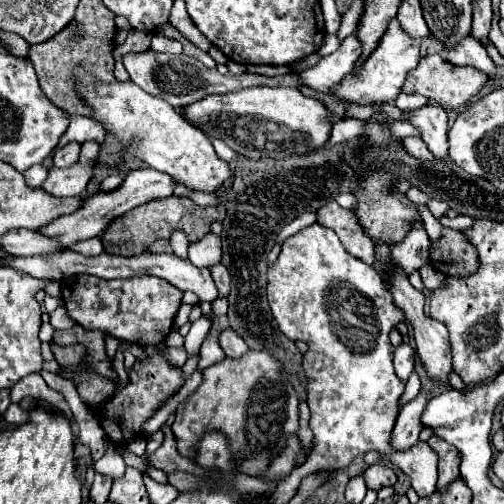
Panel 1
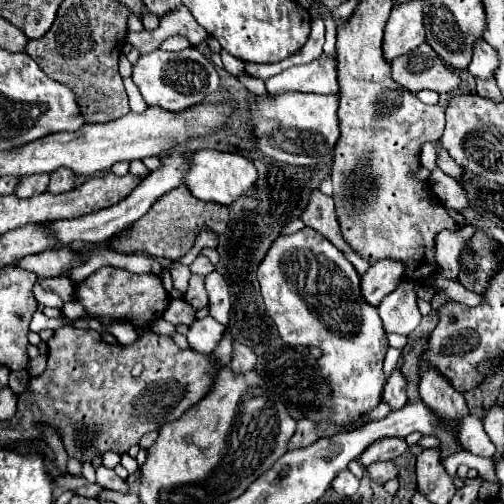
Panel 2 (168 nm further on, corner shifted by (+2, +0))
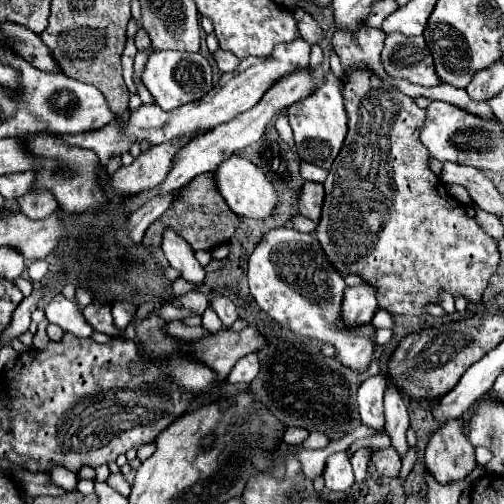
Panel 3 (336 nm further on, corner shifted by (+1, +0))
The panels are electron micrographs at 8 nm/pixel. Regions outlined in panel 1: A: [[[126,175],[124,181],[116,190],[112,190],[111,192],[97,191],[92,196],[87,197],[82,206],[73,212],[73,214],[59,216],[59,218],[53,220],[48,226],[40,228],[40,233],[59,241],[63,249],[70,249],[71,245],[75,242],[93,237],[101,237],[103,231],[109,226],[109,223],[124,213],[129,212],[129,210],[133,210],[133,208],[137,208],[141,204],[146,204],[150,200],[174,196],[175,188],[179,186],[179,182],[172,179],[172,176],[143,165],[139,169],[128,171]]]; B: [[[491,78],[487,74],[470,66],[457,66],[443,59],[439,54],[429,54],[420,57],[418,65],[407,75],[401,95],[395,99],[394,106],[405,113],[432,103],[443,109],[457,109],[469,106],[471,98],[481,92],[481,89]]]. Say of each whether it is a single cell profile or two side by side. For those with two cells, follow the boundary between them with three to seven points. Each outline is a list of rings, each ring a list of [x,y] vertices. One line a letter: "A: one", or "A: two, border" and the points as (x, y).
A: one
B: two, border (402, 93), (419, 93), (429, 102)

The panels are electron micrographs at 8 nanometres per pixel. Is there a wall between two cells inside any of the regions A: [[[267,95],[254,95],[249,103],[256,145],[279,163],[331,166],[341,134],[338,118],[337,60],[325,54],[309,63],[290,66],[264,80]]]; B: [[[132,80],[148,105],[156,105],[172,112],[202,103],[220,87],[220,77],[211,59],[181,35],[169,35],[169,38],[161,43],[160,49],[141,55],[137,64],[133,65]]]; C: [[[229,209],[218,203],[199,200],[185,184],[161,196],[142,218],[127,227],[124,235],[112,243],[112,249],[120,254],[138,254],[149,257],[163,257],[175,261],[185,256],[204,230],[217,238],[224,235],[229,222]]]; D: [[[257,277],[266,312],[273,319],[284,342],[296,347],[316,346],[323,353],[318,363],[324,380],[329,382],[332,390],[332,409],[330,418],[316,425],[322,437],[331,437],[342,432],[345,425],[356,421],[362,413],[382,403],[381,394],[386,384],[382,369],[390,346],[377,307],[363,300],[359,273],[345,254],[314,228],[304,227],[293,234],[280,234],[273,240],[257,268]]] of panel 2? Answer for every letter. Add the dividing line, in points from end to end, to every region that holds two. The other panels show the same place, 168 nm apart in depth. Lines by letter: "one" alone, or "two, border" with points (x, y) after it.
A: two, border (267, 94), (277, 95), (286, 91), (319, 94), (333, 92), (337, 94)
B: two, border (192, 45), (172, 51), (159, 49)
C: one
D: one

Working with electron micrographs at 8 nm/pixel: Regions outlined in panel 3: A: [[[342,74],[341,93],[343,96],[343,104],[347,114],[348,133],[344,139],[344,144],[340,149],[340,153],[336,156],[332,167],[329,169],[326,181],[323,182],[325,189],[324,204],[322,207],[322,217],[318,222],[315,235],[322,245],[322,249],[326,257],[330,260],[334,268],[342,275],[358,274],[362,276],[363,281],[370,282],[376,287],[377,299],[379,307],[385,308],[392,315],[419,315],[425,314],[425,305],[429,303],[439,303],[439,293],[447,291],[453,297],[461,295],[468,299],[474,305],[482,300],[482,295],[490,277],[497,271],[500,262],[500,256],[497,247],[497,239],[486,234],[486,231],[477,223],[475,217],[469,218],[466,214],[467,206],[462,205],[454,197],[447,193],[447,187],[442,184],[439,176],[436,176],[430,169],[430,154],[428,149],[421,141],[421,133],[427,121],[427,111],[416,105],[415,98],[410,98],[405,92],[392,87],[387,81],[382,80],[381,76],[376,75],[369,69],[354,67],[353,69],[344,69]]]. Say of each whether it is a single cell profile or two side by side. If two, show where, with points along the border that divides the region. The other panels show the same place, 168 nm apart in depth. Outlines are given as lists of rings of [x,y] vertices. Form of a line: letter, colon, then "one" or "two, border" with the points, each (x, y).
A: one

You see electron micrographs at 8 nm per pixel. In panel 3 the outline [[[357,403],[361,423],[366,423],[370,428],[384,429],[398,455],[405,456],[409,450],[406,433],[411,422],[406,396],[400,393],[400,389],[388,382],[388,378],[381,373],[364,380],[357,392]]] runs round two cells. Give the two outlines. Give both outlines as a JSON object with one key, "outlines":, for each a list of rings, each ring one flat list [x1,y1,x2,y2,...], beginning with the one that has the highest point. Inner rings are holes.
{"outlines":[[[381,373,364,380,358,389,357,403,361,423,366,423,370,428,383,429,385,426,383,399,387,383,388,378]],[[391,382,387,383,384,393,383,410,385,415,383,429,385,434,390,436,391,445,398,452,398,455,403,457,409,450,409,444,406,442,406,433,411,422,406,396,400,393,400,389,396,388]]]}

